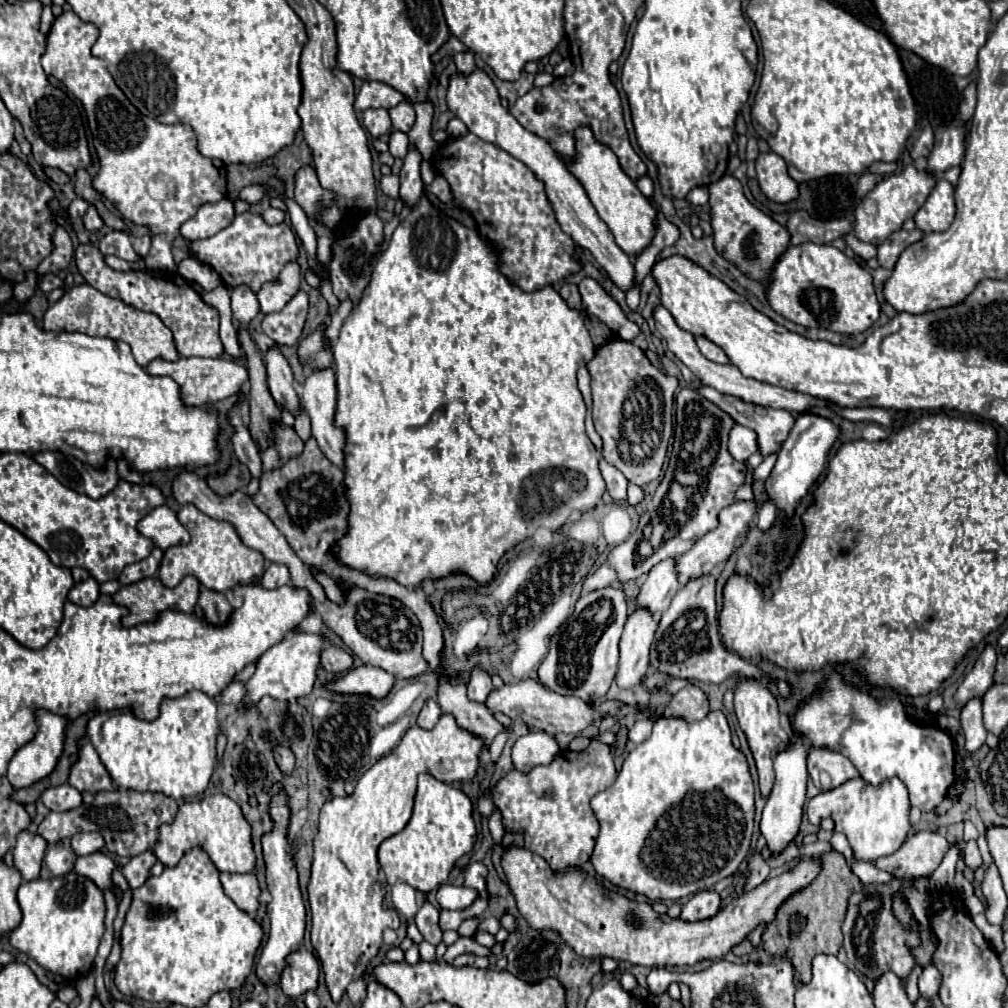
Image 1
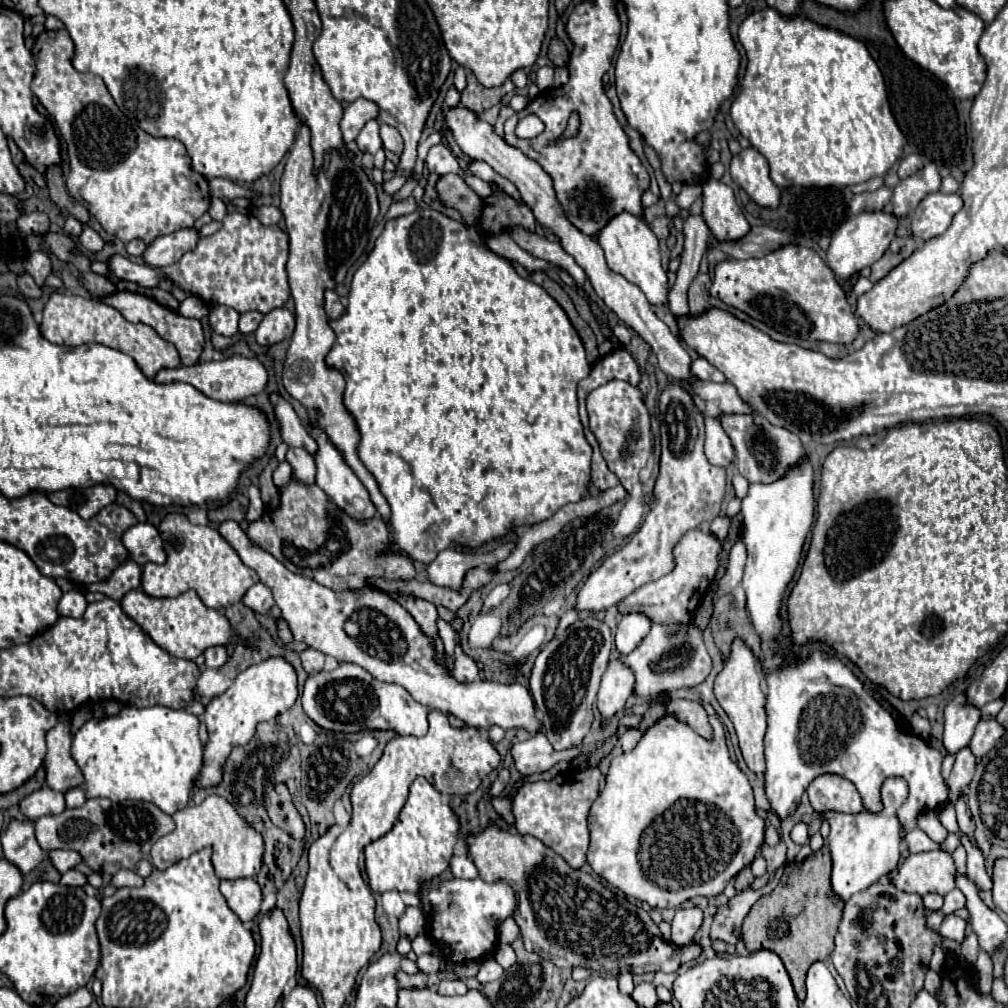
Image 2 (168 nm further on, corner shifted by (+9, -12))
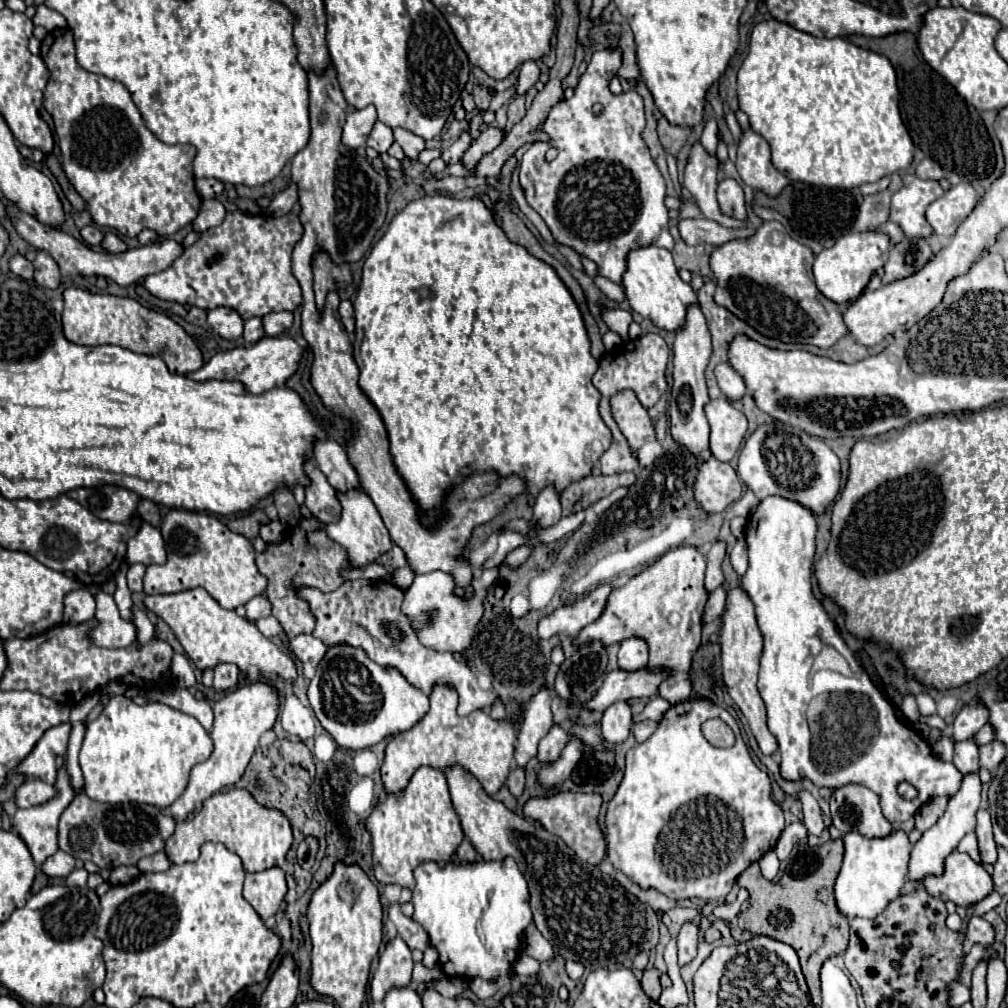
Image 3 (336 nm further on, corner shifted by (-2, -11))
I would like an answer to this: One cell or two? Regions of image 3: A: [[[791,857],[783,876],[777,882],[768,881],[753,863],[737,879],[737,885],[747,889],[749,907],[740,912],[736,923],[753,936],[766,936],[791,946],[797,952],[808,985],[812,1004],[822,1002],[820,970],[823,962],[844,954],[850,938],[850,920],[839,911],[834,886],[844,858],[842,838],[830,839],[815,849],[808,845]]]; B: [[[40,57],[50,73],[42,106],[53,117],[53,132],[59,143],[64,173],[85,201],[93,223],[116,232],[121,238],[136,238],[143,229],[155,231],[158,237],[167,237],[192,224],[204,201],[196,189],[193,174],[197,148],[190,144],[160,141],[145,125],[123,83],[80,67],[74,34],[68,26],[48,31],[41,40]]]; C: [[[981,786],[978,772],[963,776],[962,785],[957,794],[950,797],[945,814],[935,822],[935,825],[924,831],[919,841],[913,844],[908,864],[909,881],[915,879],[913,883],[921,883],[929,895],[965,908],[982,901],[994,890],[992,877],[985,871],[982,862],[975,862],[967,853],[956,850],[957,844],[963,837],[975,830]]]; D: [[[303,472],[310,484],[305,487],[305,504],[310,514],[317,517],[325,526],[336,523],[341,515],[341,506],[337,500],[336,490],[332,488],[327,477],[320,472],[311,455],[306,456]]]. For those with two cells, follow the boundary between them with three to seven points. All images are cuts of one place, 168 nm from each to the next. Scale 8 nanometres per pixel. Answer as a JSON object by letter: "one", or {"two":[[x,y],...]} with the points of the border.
{"A":"one","B":"one","C":{"two":[[955,850],[943,861],[941,872],[938,874],[928,873],[921,882]]},"D":"one"}

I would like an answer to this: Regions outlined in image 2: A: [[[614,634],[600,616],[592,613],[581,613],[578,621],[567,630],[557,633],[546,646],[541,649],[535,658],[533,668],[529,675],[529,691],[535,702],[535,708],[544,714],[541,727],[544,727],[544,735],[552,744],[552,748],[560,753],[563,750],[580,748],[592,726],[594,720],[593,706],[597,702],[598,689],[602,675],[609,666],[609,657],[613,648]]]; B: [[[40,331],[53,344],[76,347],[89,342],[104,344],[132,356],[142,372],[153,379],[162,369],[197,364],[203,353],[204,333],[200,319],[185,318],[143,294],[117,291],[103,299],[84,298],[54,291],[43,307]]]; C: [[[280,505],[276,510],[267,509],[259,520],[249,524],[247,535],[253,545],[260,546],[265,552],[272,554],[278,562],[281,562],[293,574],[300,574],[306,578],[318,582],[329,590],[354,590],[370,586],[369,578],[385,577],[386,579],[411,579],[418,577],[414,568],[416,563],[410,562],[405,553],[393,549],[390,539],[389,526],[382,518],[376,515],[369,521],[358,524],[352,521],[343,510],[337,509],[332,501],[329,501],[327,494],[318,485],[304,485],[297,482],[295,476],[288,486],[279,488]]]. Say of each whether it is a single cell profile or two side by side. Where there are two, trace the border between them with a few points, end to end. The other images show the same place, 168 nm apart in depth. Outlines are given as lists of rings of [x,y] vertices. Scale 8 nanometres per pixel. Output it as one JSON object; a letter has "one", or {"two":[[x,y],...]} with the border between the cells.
{"A":"one","B":{"two":[[100,301],[112,305],[132,322],[149,325],[174,346],[181,364]]},"C":"one"}

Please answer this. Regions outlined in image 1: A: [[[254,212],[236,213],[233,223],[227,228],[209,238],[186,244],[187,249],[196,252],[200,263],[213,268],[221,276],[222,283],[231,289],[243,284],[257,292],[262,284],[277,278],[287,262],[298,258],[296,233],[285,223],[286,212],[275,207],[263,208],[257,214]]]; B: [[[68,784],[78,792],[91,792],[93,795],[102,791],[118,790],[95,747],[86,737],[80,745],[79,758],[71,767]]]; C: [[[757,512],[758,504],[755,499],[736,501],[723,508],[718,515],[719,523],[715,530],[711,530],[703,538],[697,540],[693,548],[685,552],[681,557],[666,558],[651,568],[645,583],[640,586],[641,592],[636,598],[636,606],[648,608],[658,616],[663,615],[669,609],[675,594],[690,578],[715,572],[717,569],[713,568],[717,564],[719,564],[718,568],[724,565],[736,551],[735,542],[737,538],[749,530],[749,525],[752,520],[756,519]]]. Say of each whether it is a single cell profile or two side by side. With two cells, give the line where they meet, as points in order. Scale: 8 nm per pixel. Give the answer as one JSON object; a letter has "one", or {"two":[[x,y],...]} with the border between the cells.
{"A":{"two":[[261,212],[262,219],[269,225],[284,223]]},"B":"one","C":{"two":[[678,557],[676,570],[678,572],[677,578],[681,585]]}}

